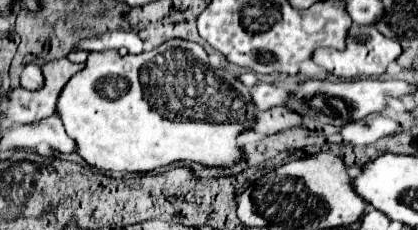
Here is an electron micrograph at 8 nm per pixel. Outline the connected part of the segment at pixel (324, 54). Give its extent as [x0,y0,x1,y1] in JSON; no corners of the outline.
[313,25,401,79]

